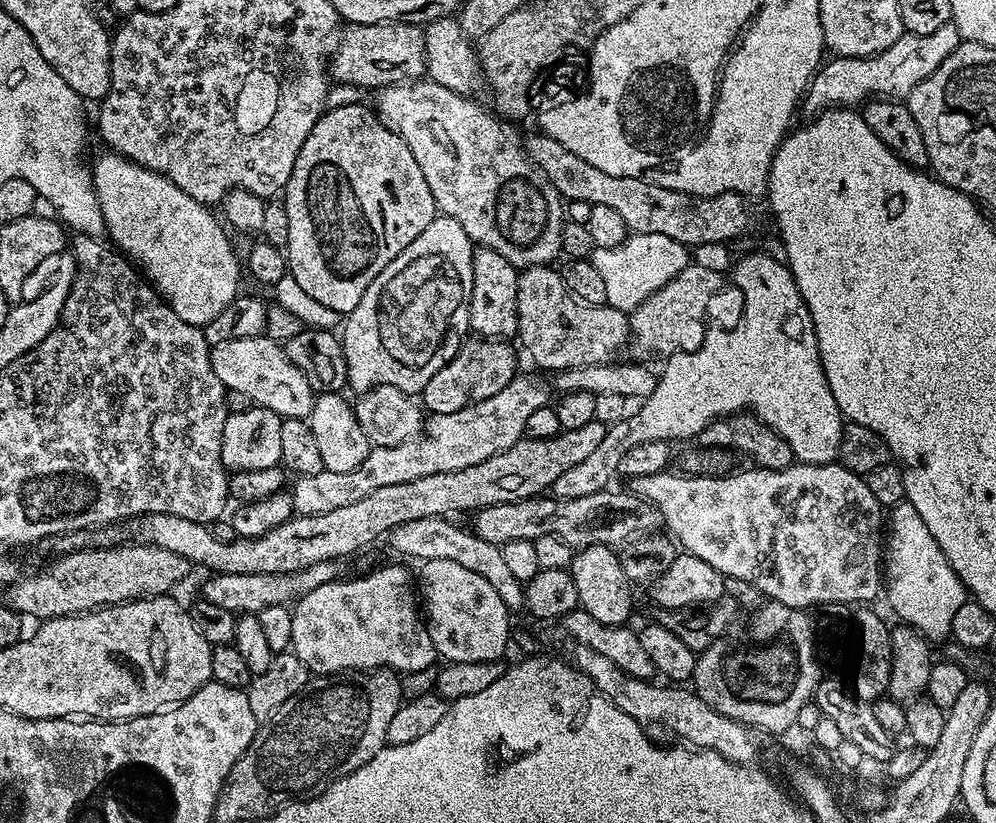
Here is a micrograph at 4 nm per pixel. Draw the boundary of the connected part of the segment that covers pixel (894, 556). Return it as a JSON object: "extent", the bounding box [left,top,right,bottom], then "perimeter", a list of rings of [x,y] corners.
{"extent":[882,502,966,642],"perimeter":[[[907,502],[896,504],[886,516],[882,584],[886,596],[888,592],[889,606],[909,628],[916,629],[929,642],[947,641],[951,637],[954,614],[966,604],[966,589],[938,542],[934,542],[934,534],[926,530],[926,522],[922,522],[918,510]]]}

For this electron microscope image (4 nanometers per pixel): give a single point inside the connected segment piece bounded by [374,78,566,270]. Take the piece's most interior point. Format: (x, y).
(479, 176)

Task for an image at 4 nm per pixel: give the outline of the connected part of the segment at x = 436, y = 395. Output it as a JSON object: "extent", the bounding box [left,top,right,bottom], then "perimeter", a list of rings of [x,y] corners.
{"extent":[422,338,518,414],"perimeter":[[[500,338],[471,339],[465,339],[451,362],[444,364],[442,370],[438,370],[438,374],[434,374],[430,382],[426,382],[422,404],[429,413],[451,414],[454,410],[462,410],[467,404],[498,394],[498,390],[502,390],[511,380],[516,379],[518,369],[516,356],[508,345],[511,343]]]}

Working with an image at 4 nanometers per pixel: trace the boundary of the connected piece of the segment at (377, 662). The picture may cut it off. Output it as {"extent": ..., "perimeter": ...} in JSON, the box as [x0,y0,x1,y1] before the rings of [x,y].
{"extent":[290,564,437,674],"perimeter":[[[388,564],[385,568],[376,568],[353,580],[340,579],[320,582],[316,589],[296,600],[292,608],[290,648],[309,673],[343,674],[349,670],[391,670],[396,674],[407,674],[421,672],[437,663],[436,647],[418,607],[413,573],[411,576],[400,564]]]}

